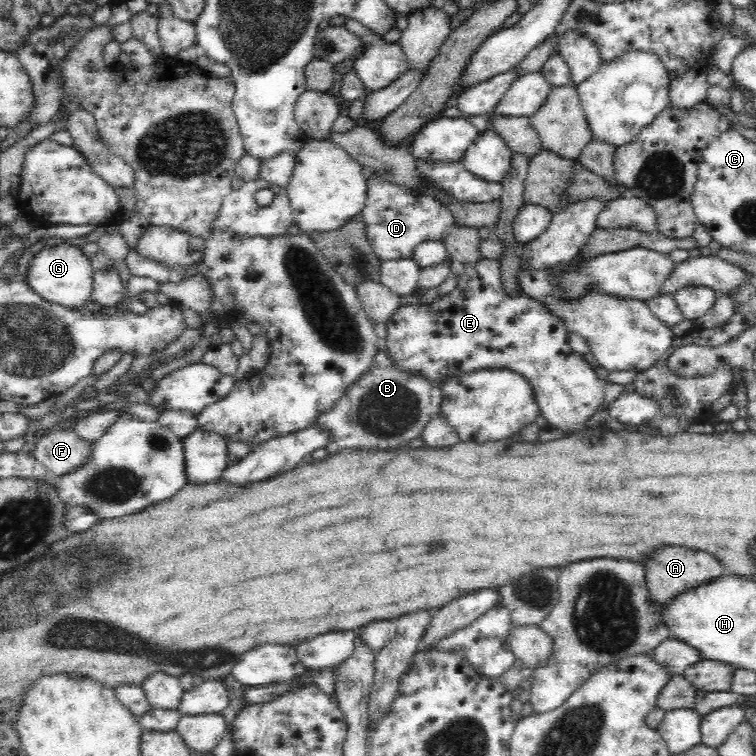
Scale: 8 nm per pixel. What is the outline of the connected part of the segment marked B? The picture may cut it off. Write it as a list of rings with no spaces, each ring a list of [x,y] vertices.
[[[379,348],[367,371],[355,383],[347,386],[346,394],[326,414],[322,414],[314,423],[316,429],[328,434],[328,444],[336,444],[342,452],[349,449],[359,449],[363,452],[369,449],[396,449],[407,446],[414,438],[422,437],[430,420],[439,416],[442,391],[429,379],[422,375],[413,375],[403,371],[384,348]]]

